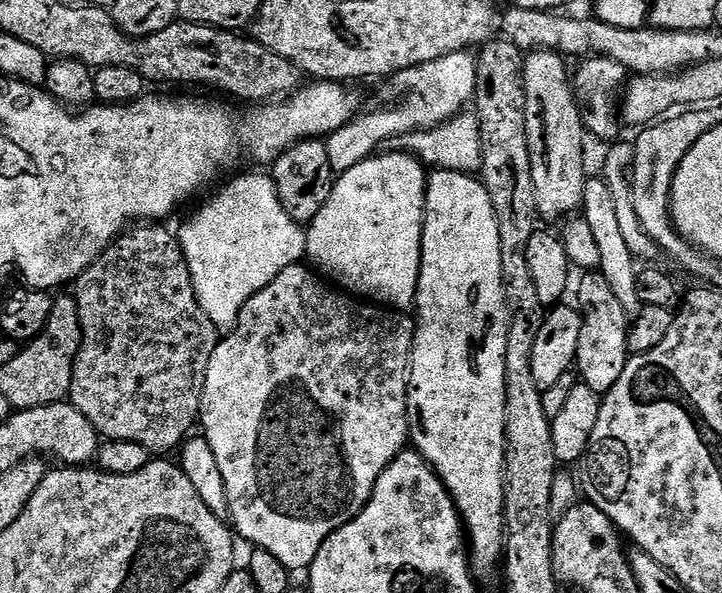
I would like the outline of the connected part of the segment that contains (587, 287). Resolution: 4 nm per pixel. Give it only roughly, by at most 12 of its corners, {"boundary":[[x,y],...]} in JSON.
{"boundary":[[600,271],[575,285],[575,371],[608,392],[628,365],[630,314]]}

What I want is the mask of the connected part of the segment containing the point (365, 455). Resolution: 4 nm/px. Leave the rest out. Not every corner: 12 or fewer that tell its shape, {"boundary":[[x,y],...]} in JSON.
{"boundary":[[303,263],[242,306],[198,417],[289,570],[410,440],[416,321]]}

